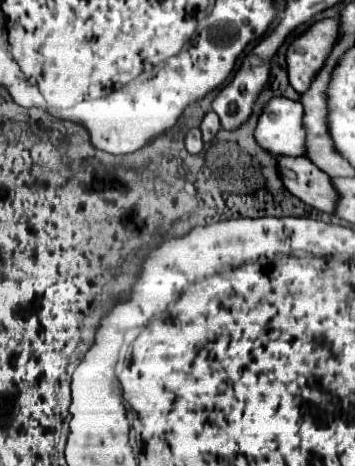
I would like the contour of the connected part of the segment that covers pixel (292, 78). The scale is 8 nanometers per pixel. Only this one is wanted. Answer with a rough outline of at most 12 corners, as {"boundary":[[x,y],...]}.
{"boundary":[[323,19],[291,41],[287,71],[303,95],[339,37]]}

